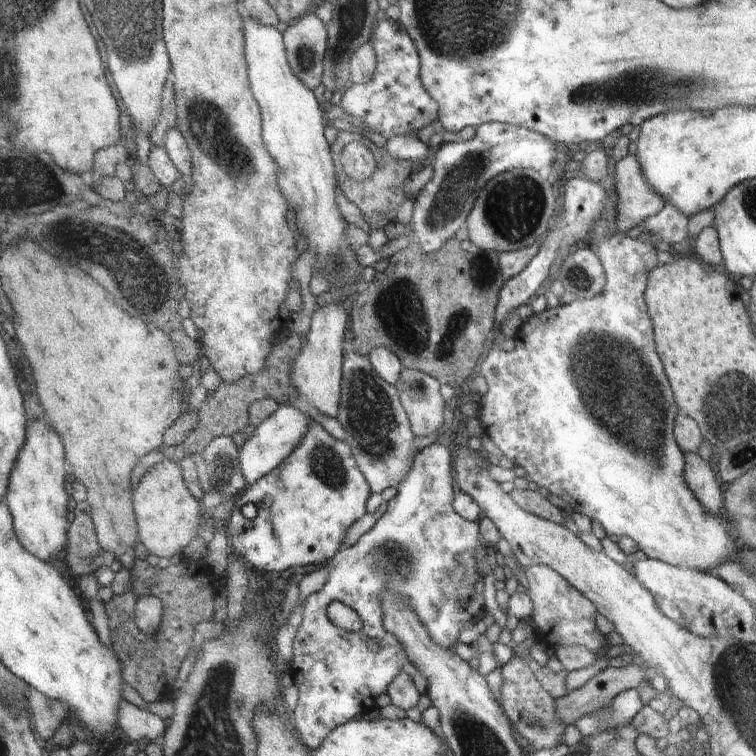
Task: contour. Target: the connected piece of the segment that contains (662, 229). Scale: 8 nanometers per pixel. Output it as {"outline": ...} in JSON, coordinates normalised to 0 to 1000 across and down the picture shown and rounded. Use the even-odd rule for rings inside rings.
{"outline":[[[878,270],[877,276],[866,286],[857,287],[851,294],[854,308],[872,311],[870,319],[876,317],[885,324],[897,323],[911,312],[911,288],[906,287],[898,278],[889,271]]]}

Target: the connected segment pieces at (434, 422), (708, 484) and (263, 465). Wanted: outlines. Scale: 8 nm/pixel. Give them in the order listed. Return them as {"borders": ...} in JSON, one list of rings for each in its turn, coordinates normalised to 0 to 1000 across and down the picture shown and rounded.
{"borders":[[[[533,487],[528,504],[521,511],[528,517],[533,537],[542,550],[545,574],[569,577],[587,561],[587,529],[582,524],[581,501],[571,500],[560,491]]],[[[922,598],[909,601],[909,642],[937,679],[954,677],[956,651],[950,644],[938,611],[929,607]]],[[[377,534],[369,536],[364,546],[341,562],[316,597],[316,618],[328,643],[373,615],[396,590],[396,585],[405,577],[410,563],[410,553],[405,548]]]]}

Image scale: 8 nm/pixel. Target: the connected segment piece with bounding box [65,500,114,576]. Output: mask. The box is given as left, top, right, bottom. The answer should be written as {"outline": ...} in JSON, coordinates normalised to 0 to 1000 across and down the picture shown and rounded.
{"outline":[[[111,661],[98,673],[97,689],[90,698],[86,741],[95,762],[124,758],[131,749],[151,739],[148,731],[135,728],[127,709],[120,672]]]}

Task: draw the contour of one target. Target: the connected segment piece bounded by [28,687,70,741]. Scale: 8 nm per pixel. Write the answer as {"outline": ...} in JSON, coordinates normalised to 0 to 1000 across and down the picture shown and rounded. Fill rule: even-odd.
{"outline":[[[40,909],[37,939],[42,943],[48,968],[58,980],[63,979],[78,964],[82,954],[93,950],[90,933],[62,922],[45,909]]]}

